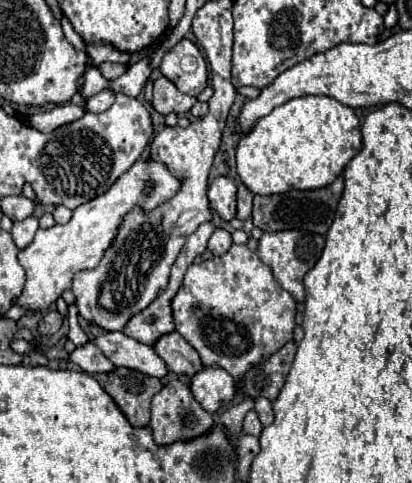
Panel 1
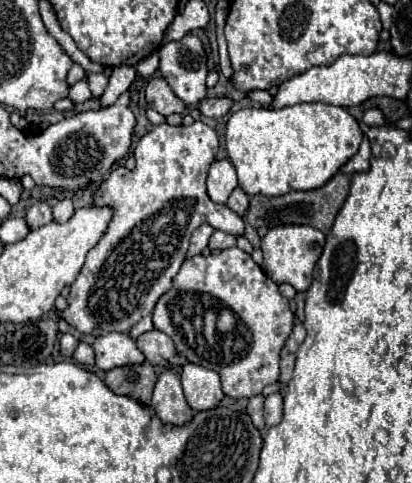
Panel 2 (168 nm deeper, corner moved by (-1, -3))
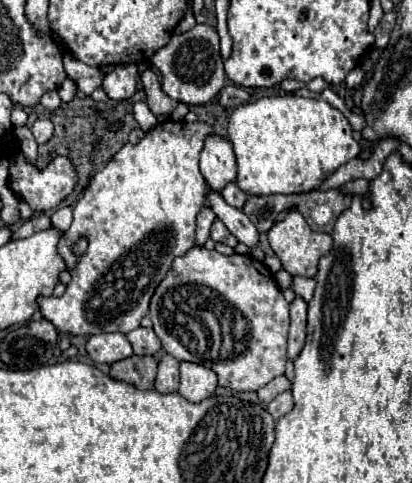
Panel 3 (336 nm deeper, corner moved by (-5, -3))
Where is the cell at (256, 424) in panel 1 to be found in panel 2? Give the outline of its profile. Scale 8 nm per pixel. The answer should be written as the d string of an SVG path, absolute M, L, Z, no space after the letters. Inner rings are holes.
M252 396L248 400L248 416L252 418L252 424L258 428L258 430L264 430L264 418L262 418L262 406L264 406L264 396Z

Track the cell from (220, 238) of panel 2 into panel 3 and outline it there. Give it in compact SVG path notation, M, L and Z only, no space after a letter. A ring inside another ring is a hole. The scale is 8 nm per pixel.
M214 220L214 224L212 224L212 228L210 228L210 238L214 240L214 242L224 242L224 244L228 244L228 246L236 246L238 244L238 240L228 232L228 228L224 226L224 222L222 220Z

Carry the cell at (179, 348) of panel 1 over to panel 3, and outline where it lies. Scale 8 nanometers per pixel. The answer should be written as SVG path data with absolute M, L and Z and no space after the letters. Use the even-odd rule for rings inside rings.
M136 328L136 330L130 330L128 334L126 334L126 338L128 338L128 342L132 344L132 350L134 350L134 354L138 354L138 356L146 356L146 354L156 354L156 352L160 352L160 348L162 348L162 342L158 340L158 336L156 336L156 332L152 330L152 328Z

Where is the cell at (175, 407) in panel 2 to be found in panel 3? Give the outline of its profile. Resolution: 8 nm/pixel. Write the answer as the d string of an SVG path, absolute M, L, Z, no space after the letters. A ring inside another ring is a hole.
M162 354L158 360L158 374L156 374L156 382L154 388L162 394L168 392L178 392L178 366L180 362L174 360L174 356L170 354Z

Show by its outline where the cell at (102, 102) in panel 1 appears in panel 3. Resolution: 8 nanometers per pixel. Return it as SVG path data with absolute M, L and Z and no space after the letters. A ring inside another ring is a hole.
M118 64L110 74L102 78L100 88L112 100L126 100L136 94L136 78L138 78L136 64Z

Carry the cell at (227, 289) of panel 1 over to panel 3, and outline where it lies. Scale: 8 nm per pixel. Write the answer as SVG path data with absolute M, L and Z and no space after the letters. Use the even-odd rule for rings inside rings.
M204 246L190 248L184 256L174 258L170 272L158 284L152 300L150 300L150 318L154 324L154 332L162 342L162 348L172 354L176 360L196 362L216 372L218 384L230 390L252 390L256 392L272 378L284 374L286 364L286 336L290 326L288 302L284 300L280 288L276 286L274 276L266 268L264 280L264 264L246 256L232 254L224 256L216 250L206 250ZM202 304L216 304L220 330L208 324L208 314L202 314Z

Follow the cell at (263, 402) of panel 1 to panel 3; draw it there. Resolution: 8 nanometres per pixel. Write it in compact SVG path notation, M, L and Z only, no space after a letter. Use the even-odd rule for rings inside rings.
M290 392L278 394L278 396L268 404L268 412L272 414L274 420L282 418L282 416L288 414L292 408L294 408L294 402L292 402L292 394L290 394Z

